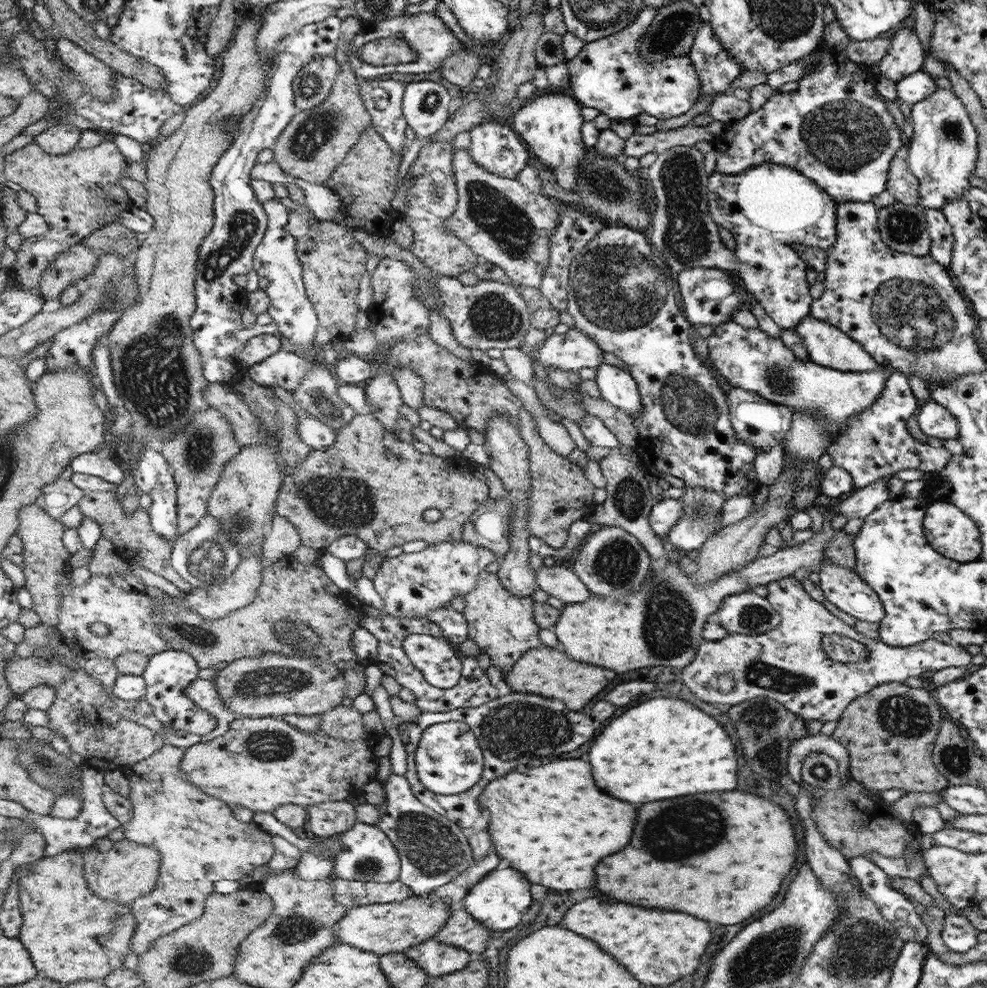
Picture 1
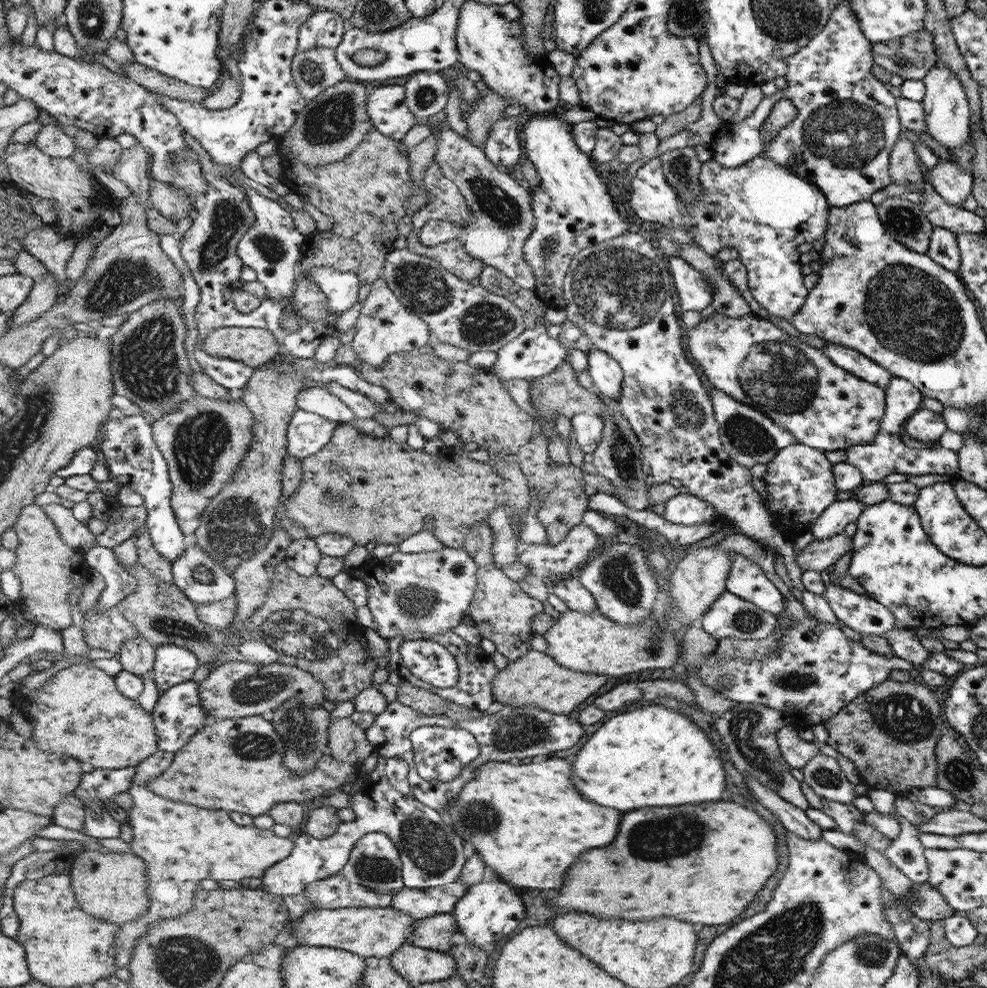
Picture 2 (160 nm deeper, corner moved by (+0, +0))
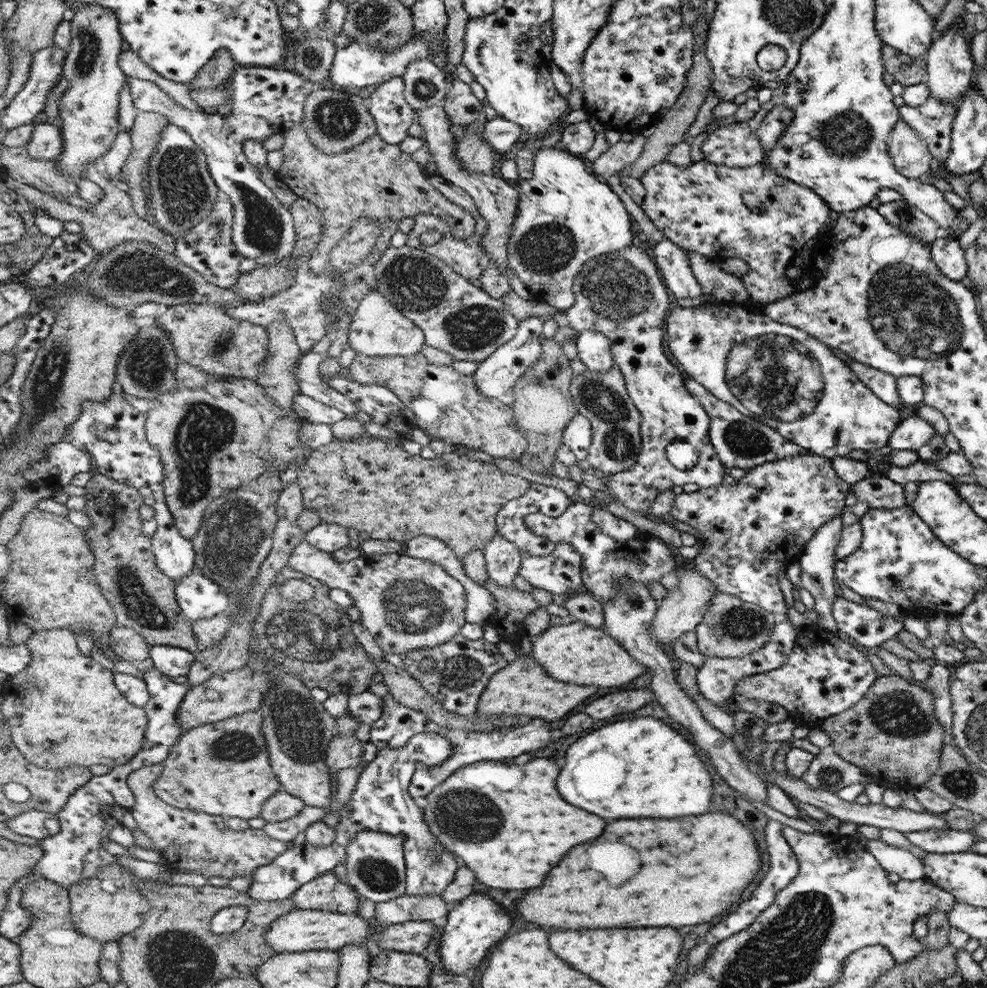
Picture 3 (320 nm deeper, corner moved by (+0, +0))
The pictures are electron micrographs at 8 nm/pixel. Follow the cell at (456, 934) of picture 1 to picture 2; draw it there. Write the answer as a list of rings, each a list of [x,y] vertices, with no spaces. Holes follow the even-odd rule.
[[[438,913],[417,919],[408,942],[430,950],[445,951],[461,940],[456,919],[450,913]]]

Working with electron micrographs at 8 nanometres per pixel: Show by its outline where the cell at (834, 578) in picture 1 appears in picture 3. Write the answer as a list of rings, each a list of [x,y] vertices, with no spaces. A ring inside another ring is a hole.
[[[837,597],[833,602],[832,616],[837,624],[837,632],[847,634],[862,647],[876,648],[904,630],[902,616],[884,615],[868,605],[844,597]]]

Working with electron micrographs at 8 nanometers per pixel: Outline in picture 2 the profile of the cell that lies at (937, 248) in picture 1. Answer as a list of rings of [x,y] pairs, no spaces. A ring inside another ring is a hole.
[[[934,227],[928,250],[925,252],[948,270],[959,271],[961,252],[957,245],[957,233]]]

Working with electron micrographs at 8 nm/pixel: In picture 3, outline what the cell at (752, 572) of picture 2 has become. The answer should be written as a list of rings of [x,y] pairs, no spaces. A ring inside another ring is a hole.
[[[805,451],[799,456],[788,456],[746,470],[736,483],[722,483],[712,488],[699,488],[689,494],[682,493],[676,496],[669,513],[674,519],[696,529],[702,537],[698,545],[699,553],[687,561],[690,566],[702,571],[702,575],[714,583],[718,592],[754,603],[780,617],[786,614],[787,607],[778,575],[791,564],[799,562],[801,554],[820,527],[840,517],[848,509],[845,500],[850,492],[851,485],[837,474],[830,458]]]

